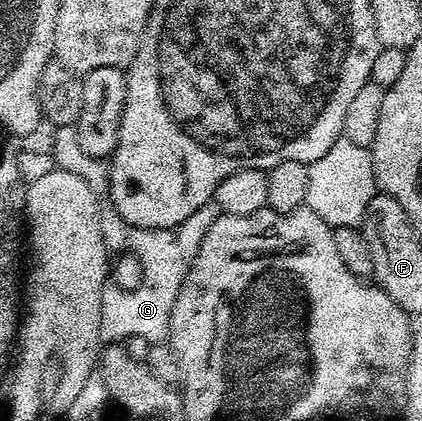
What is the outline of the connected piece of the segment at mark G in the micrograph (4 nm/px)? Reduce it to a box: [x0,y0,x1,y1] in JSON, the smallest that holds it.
[99,204,190,345]

